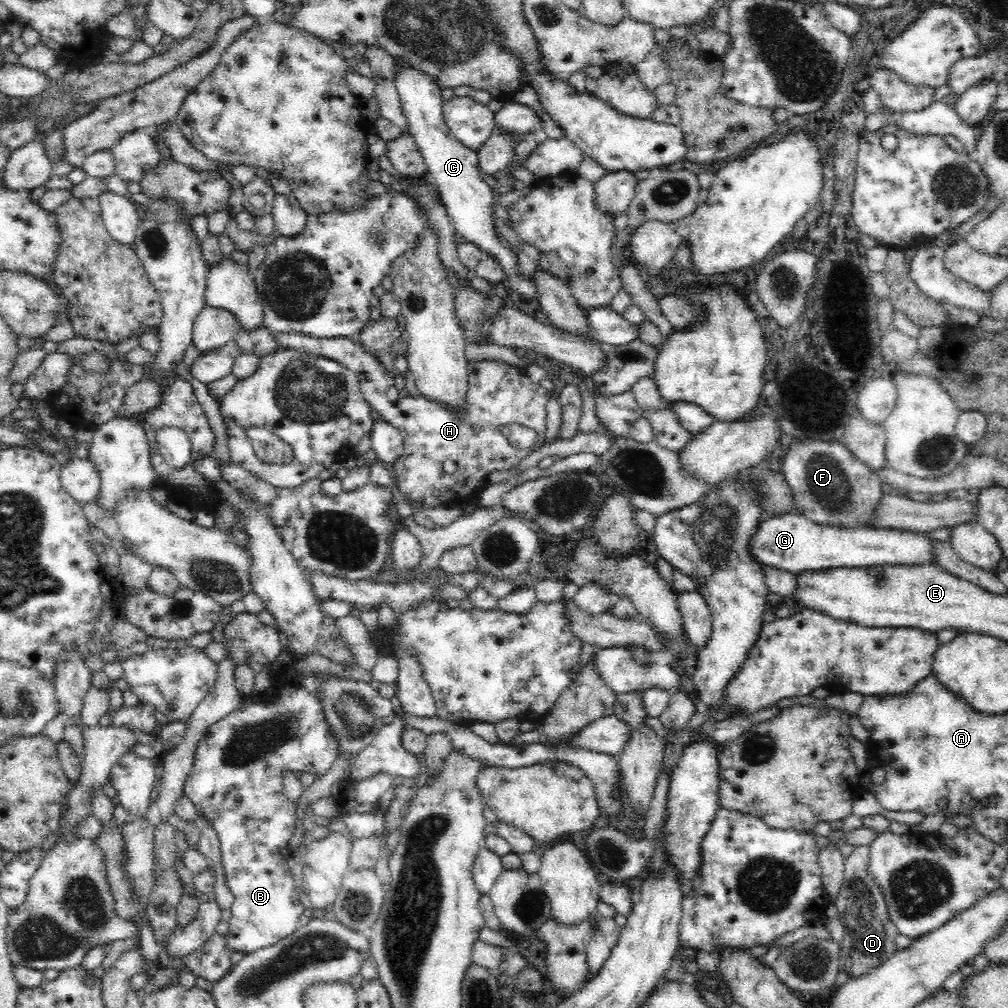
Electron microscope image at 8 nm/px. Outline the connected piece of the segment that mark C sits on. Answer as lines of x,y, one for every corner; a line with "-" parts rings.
397,62
395,68
395,87
397,88
400,101
402,102
402,111
408,119
408,135
412,136
412,139
416,142
418,149
420,150
421,156
427,165
427,173
432,176
432,181
434,181
434,186
436,186
439,198
444,205
444,210
452,227
454,227
454,232
462,234
464,236
465,243
474,244
483,255
490,256
504,271
503,283
505,286
512,288
514,292
520,294
521,299
527,300
527,302
532,302
537,295
537,286
535,285
535,280
531,277
522,278
518,274
518,254
516,250
512,249
512,246
506,245
504,243
503,237
499,236
497,232
496,221
498,218
494,217
494,200
492,200
492,190
490,186
484,182
481,178
481,171
479,168
478,154
474,150
470,150
460,143
448,129
446,122
444,121
443,104
444,99
441,96
441,88
436,86
436,83
432,83
432,78
428,78
428,75
421,74
420,71
408,70
408,67
398,67

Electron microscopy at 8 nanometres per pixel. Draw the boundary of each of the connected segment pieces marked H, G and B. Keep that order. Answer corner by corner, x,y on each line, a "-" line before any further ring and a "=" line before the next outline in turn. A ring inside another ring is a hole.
280,333
275,337
284,349
335,360
356,373
359,388
366,403
376,412
380,412
384,421
395,426
401,432
404,450
400,458
393,462
393,488
396,495
414,503
423,502
424,506
429,506
429,508
448,508
448,504
452,504
450,506
452,508
452,506
457,507
458,505
454,504
460,502
471,503
488,485
488,474
494,471
510,470
523,458
546,444
546,407
552,397
551,386
532,382
526,371
521,370
518,366
495,360
468,361
468,389
465,403
462,404
462,408
453,408
449,404
428,400
422,395
418,398
412,398
412,396
400,398
400,392
394,385
394,378
386,371
379,359
372,352
365,350
360,342
352,341
348,337
317,339
296,333
-
505,424
520,424
531,428
536,436
534,443
528,448
516,449
512,447
504,434
500,433
500,426
-
448,459
456,464
453,474
447,474
442,468
442,464
=
796,512
758,521
748,540
748,555
762,570
800,574
831,568
866,568
878,564
933,564
928,535
894,529
816,524
=
289,662
272,674
271,687
267,692
242,695
242,702
250,700
248,706
240,708
238,704
206,729
205,736
196,743
192,768
183,785
183,792
194,803
197,812
203,814
217,830
225,883
233,898
229,930
225,937
229,947
236,952
251,953
276,944
299,926
298,921
305,908
299,901
300,895
295,890
288,867
288,859
294,852
288,844
296,828
297,801
287,796
286,778
288,773
292,773
300,780
300,774
308,772
317,779
328,772
339,754
340,741
336,740
335,730
328,725
322,701
324,683
334,676
302,676
293,663

